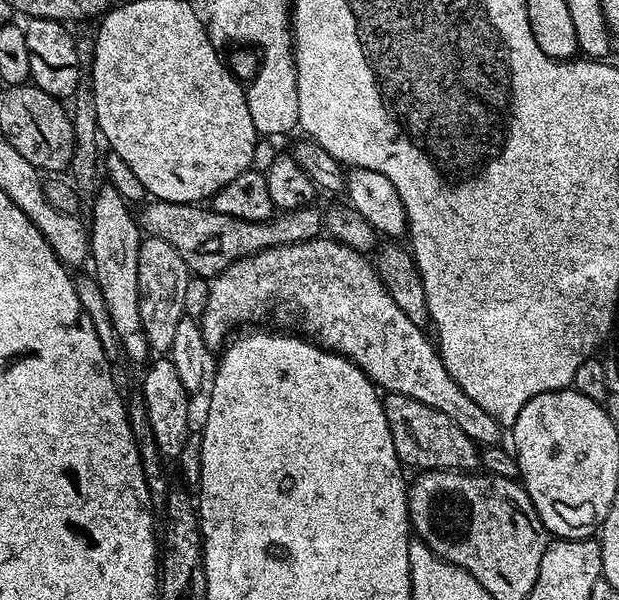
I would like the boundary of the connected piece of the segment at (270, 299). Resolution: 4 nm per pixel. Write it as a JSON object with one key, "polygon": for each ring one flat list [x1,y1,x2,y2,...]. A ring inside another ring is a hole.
{"polygon":[[319,238,305,240,303,244,276,246,255,256,237,260,218,276,209,281,207,309,200,319,204,342,210,350,221,349,231,339,230,328,237,324,246,324,249,320,258,320,269,308,291,308,298,312,303,320,301,331,313,343,338,352,341,356,353,360,354,365,383,393,406,395,417,402,426,403,434,410,440,410,445,416,452,418,461,430,468,434,478,446,489,446,499,443,503,438,503,425,499,424,492,414,488,414,448,374,442,357,438,355,435,341,422,333,423,329,404,315,404,310,392,302,392,294,384,290,384,282,380,282,378,269,363,253,344,246,339,240]]}

